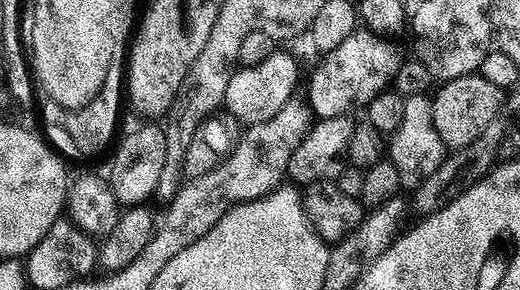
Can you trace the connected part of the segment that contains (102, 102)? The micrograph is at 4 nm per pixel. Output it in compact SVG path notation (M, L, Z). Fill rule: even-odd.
M119 49L111 60L111 68L107 68L107 80L103 80L103 88L99 88L96 96L83 108L68 110L48 100L42 101L42 106L40 103L40 129L58 155L66 159L93 158L96 154L103 153L105 149L106 151L110 149L114 141L113 133L117 130L117 117L121 114L121 98L123 102L123 87L126 82L127 54L124 49ZM109 141L111 141L110 146Z

